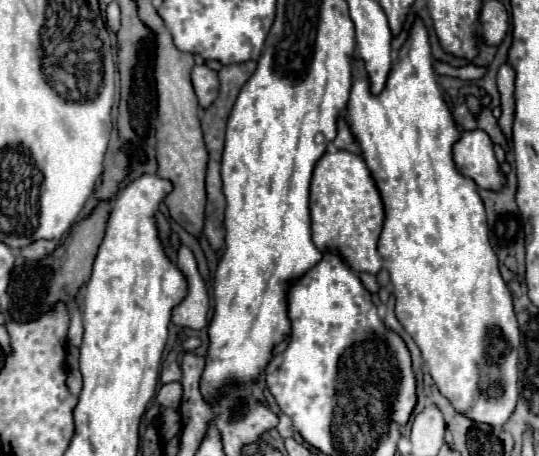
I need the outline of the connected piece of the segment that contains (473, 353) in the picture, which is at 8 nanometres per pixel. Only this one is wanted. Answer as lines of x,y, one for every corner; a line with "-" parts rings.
422,20
414,22
382,94
372,96
368,92
362,62
356,60
356,66
358,76
348,100
348,124
362,148
364,162
372,172
386,210
378,252
394,284
396,318
418,344
434,384
452,406
474,422
504,426
518,400
520,330
512,308
512,294
500,276
498,258
488,242
482,198
476,192
476,184
462,176
452,160
452,144
458,140
458,130
436,84
430,42

